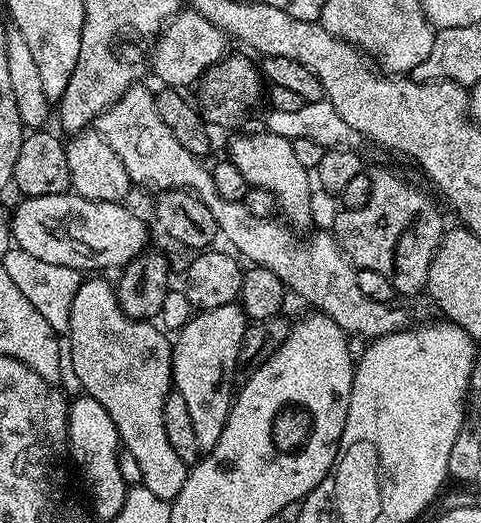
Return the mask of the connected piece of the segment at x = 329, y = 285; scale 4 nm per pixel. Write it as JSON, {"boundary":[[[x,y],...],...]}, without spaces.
{"boundary":[[[143,84],[130,86],[118,102],[113,103],[108,110],[102,110],[95,117],[93,128],[106,140],[109,148],[117,152],[121,164],[125,164],[125,172],[129,172],[136,187],[144,186],[147,190],[155,190],[154,192],[186,190],[197,195],[205,208],[213,212],[219,234],[227,237],[227,242],[232,247],[227,246],[240,259],[248,258],[248,263],[269,268],[269,272],[277,272],[283,285],[294,297],[296,294],[297,297],[304,298],[311,305],[308,307],[329,316],[344,334],[356,334],[366,340],[374,340],[408,325],[405,311],[391,310],[395,308],[386,302],[369,300],[369,296],[365,296],[365,292],[357,288],[356,267],[343,255],[343,249],[335,241],[334,233],[311,234],[304,242],[299,242],[295,235],[298,233],[290,225],[258,218],[247,204],[217,196],[210,169],[206,165],[203,167],[196,155],[185,152],[185,148],[177,144],[173,132],[169,132],[161,116],[157,116],[155,94],[147,91]]]}

